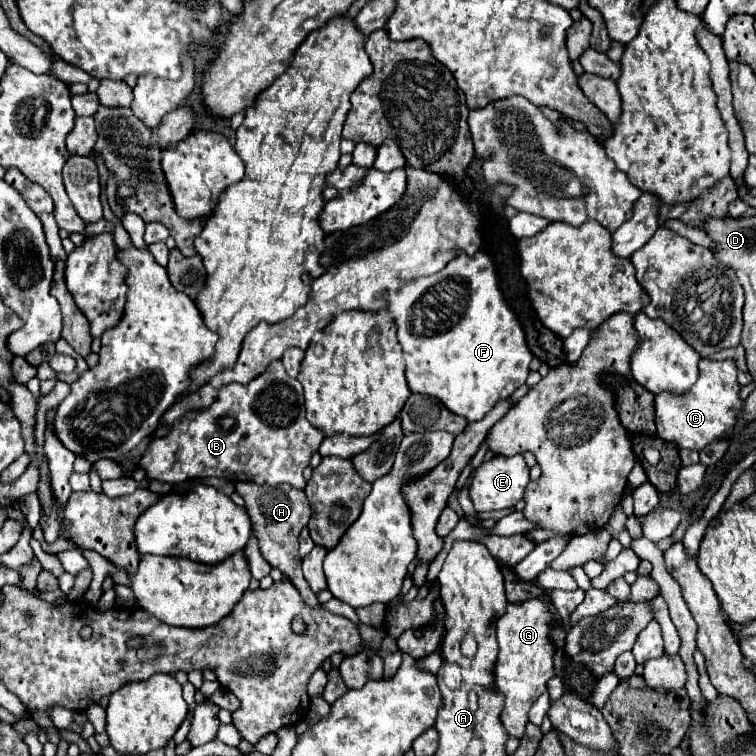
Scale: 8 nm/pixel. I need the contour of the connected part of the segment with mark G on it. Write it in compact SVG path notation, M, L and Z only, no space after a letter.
M540 599L508 603L506 613L496 621L496 637L500 651L494 663L494 691L504 695L504 709L500 713L500 719L508 737L524 737L528 711L534 701L546 691L548 679L554 677L554 643L550 639L550 625L552 615L548 615L548 609Z

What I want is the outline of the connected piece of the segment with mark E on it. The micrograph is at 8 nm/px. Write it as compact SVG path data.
M498 455L492 461L486 461L478 467L476 477L472 481L472 487L470 487L470 497L472 497L478 513L512 509L522 499L528 483L530 483L530 467L526 465L522 455L512 455L512 457Z

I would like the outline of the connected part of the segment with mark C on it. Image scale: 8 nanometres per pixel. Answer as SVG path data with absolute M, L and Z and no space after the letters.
M702 359L700 377L688 393L656 395L658 437L676 443L680 449L692 449L692 451L702 451L704 447L708 447L718 439L728 439L740 421L736 415L742 413L746 403L740 397L740 389L742 387L738 383L738 369L734 361Z

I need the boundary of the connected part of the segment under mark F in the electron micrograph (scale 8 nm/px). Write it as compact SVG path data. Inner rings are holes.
M457 251L459 255L456 255L440 273L434 273L432 277L420 277L416 281L410 281L410 283L390 283L388 285L388 311L396 317L396 325L398 325L398 341L402 345L402 351L404 351L404 359L406 359L406 379L408 379L408 387L414 391L414 393L424 393L424 395L434 395L438 397L452 413L456 415L462 415L466 417L468 423L474 423L474 421L480 421L498 401L504 401L508 399L520 385L526 383L526 377L530 373L528 365L532 361L532 353L528 349L528 343L526 343L526 333L524 333L524 327L518 319L518 315L510 309L510 305L506 303L504 299L504 293L500 291L500 285L498 285L498 275L496 275L496 269L494 269L494 263L492 259L482 253L482 251L476 251L472 257L466 255L464 251Z

